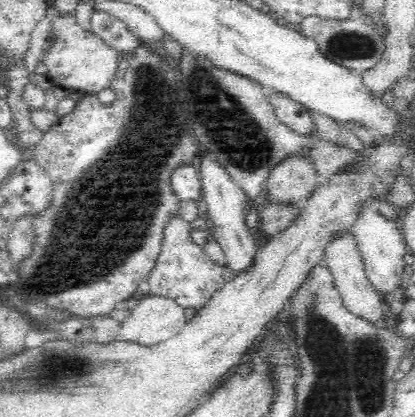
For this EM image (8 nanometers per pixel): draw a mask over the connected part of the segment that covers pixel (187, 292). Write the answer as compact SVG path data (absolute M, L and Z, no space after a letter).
M172 212L163 228L159 254L156 264L148 274L149 296L165 297L180 308L193 308L196 314L204 308L206 302L226 283L223 278L223 269L215 264L191 236L189 223Z

